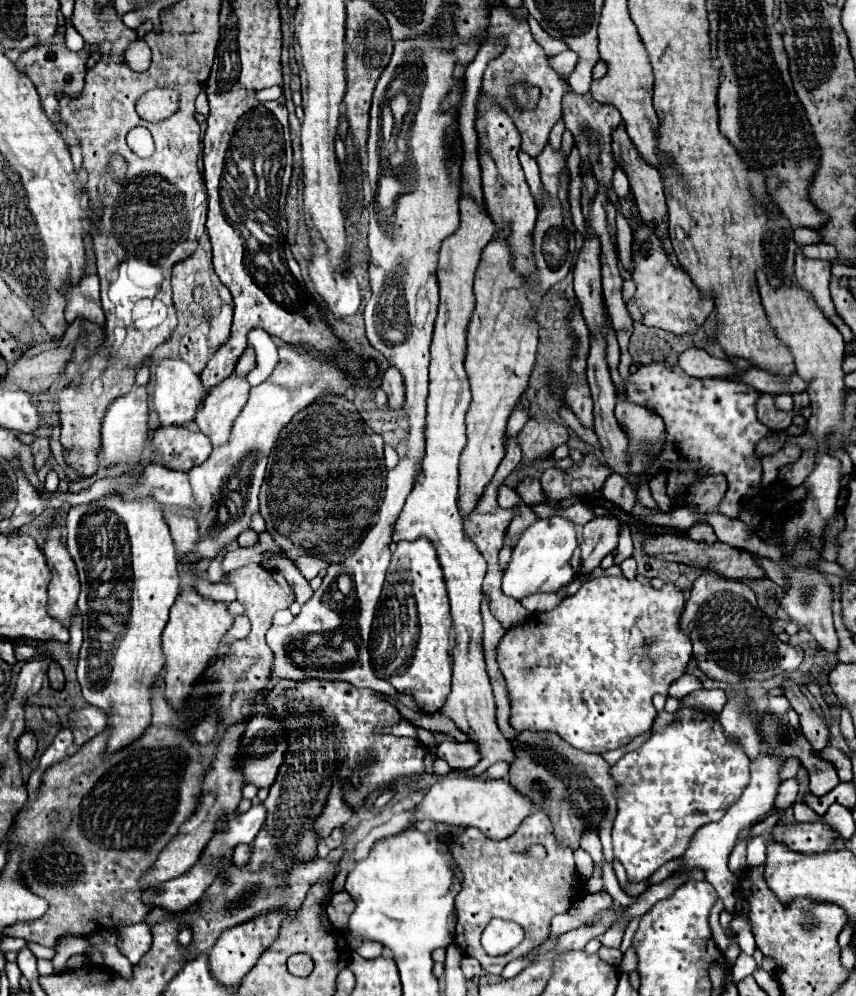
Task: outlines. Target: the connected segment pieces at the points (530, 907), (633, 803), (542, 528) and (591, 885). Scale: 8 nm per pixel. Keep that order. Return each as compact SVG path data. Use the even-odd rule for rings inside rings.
M535 811L511 837L501 841L493 841L479 829L467 827L463 835L451 841L451 853L463 871L463 889L455 899L455 907L459 911L455 945L459 945L463 953L475 957L487 973L501 975L503 967L509 961L525 957L549 935L549 923L553 915L565 913L569 909L565 895L579 883L573 851L557 843L549 815L545 811ZM531 845L543 845L547 857L541 861L525 857L525 851ZM495 917L513 921L525 929L525 939L511 953L505 953L501 957L489 957L479 943L483 929Z
M681 707L675 713L661 711L653 723L649 741L625 753L611 767L611 777L617 785L617 817L611 832L613 854L624 866L629 882L639 883L649 879L667 861L681 857L699 827L719 821L727 813L749 785L749 759L735 743L723 737L723 727L715 715Z
M551 515L547 519L535 521L521 533L519 541L513 547L513 557L503 575L503 593L521 601L523 597L529 597L533 593L563 589L575 577L571 557L577 545L577 525L573 525L569 519L561 515Z
M595 865L594 872L591 878L586 881L586 888L588 893L598 893L603 887L603 880L601 876L601 870Z

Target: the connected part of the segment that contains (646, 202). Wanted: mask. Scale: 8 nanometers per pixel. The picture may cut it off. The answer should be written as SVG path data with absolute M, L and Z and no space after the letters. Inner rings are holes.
M623 121L613 131L613 155L629 177L641 219L647 223L661 223L667 215L661 173L653 165L643 161L643 157L639 157L639 151L629 139Z

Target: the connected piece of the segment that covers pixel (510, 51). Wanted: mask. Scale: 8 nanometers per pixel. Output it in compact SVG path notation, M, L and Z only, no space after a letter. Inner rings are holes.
M493 7L491 9L491 25L489 25L489 41L497 39L497 37L505 37L507 39L507 49L493 59L483 75L483 93L493 95L499 105L503 105L503 109L511 115L511 119L515 121L523 143L521 143L521 151L525 151L531 157L537 157L543 147L547 145L549 139L549 131L553 129L553 125L561 119L561 99L563 95L569 91L569 85L565 83L565 79L561 75L557 75L549 63L547 63L547 55L541 49L539 43L535 43L529 25L525 19L515 19L507 7ZM523 83L527 87L539 87L541 95L539 95L539 103L533 111L525 111L519 107L515 107L515 99L511 95L511 87Z

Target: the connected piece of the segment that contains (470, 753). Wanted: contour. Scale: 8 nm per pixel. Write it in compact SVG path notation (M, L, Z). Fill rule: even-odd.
M445 739L437 745L437 755L445 759L451 769L471 769L481 761L479 747L473 741L459 743L453 739Z

